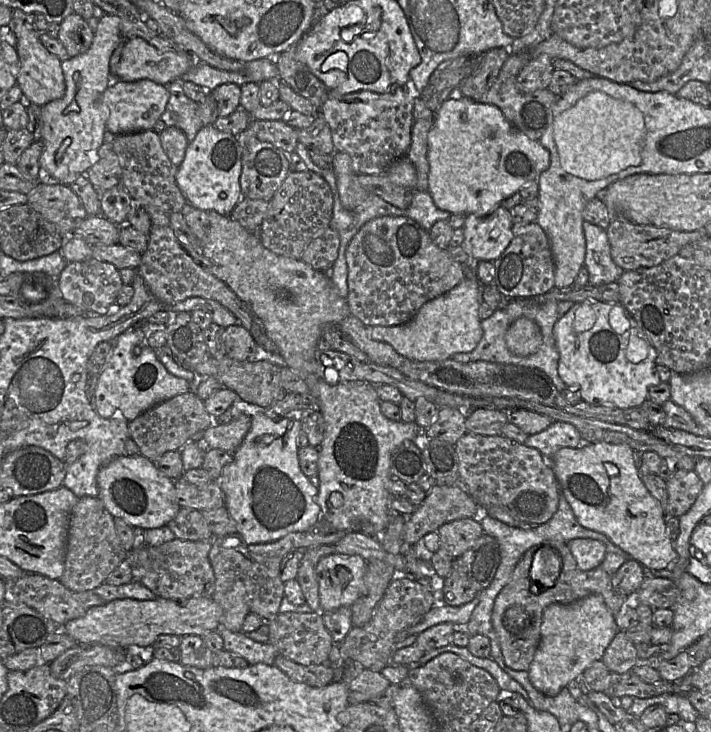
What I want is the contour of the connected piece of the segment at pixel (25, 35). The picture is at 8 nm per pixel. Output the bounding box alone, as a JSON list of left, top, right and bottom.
[8,21,66,107]

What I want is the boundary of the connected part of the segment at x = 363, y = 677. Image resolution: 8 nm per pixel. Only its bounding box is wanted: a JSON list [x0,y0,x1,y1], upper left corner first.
[349,669,391,703]

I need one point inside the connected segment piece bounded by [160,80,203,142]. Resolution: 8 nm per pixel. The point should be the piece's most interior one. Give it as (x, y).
(182, 112)

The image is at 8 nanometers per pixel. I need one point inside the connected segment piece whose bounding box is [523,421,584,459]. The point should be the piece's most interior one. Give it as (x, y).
(559, 434)

